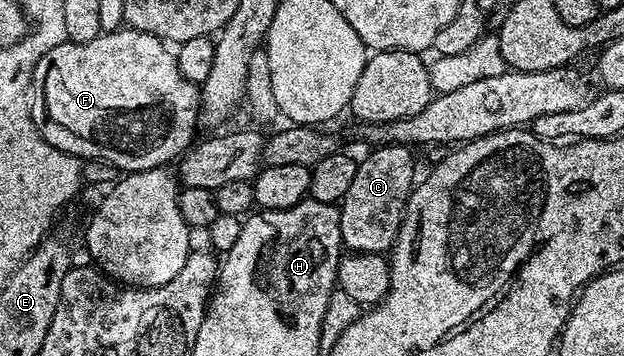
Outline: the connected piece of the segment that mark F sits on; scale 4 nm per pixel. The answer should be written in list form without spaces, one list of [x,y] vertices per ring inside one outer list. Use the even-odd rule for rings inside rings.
[[[133,29],[108,31],[97,35],[92,41],[84,41],[83,43],[67,41],[56,45],[56,49],[48,49],[48,53],[44,53],[44,57],[40,57],[40,61],[36,65],[32,76],[32,86],[28,92],[30,96],[30,116],[36,125],[36,129],[44,137],[44,141],[48,141],[48,145],[52,145],[64,153],[78,156],[79,160],[103,159],[105,163],[111,163],[113,167],[126,173],[147,171],[153,167],[166,167],[170,165],[170,162],[173,164],[195,142],[194,121],[196,125],[196,120],[200,115],[200,87],[199,84],[188,81],[182,76],[175,52],[166,50],[170,49],[163,40],[156,38],[155,35]]]

